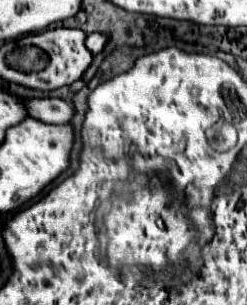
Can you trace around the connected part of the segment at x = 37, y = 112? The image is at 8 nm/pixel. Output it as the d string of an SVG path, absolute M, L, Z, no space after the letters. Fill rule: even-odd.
M32 98L26 102L28 114L46 124L66 124L74 118L74 104L62 98Z

